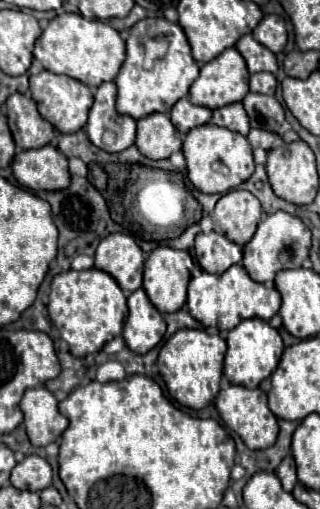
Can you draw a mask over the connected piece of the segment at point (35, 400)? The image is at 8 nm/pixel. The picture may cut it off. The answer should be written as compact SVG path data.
M46 387L28 389L20 401L24 425L34 447L46 447L68 427L68 419L58 411L56 397Z

